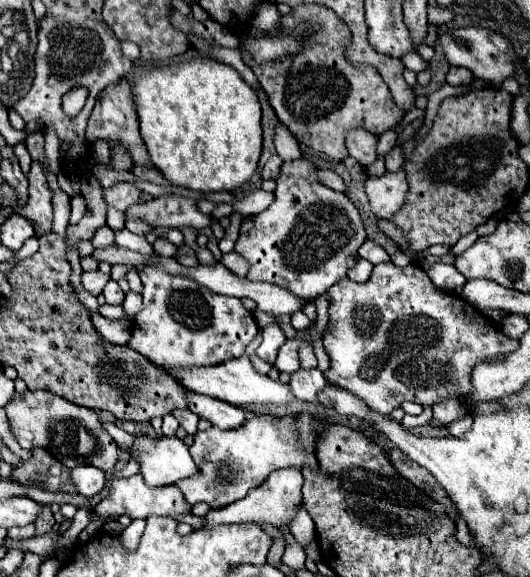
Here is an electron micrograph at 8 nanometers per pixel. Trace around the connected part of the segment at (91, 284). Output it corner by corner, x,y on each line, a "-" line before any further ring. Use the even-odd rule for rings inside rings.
92,271
92,273
82,273
82,285
84,285
84,289
88,291
88,293
92,293
92,295
100,295
102,293
102,289
104,289
104,285
110,281
110,275
106,275
106,273
102,273
102,271

